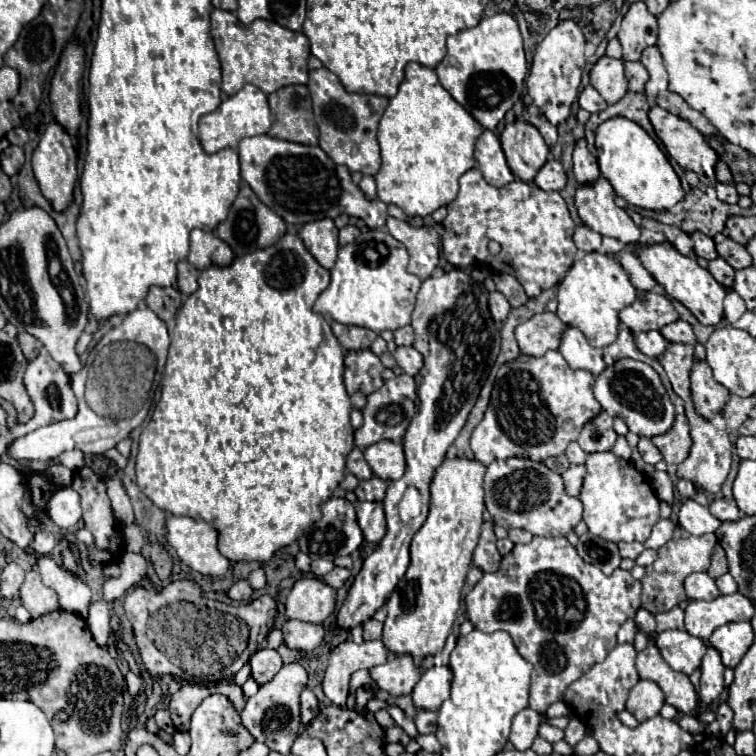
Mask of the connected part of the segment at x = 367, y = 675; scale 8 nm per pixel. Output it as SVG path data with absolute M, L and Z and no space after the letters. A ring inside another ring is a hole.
M359 670L359 672L355 672L355 674L351 676L351 692L355 692L355 688L365 686L365 684L369 684L371 688L377 688L377 684L375 684L375 680L371 678L371 672L369 672L369 670Z

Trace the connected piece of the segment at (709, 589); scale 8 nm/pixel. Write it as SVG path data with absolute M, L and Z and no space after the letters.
M693 572L685 578L685 592L689 600L713 600L719 596L715 580L707 572Z

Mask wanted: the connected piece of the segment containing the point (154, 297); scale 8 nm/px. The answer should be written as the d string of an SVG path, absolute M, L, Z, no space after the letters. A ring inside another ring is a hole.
M153 286L147 294L147 306L163 320L169 322L181 308L181 292L177 288L157 288Z

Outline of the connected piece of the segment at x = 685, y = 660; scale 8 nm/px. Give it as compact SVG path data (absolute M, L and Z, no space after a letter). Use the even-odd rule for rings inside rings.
M663 630L655 638L655 646L659 648L663 660L677 672L691 674L699 664L707 650L701 638L691 636L685 630Z

